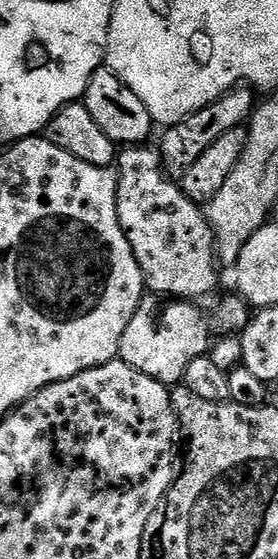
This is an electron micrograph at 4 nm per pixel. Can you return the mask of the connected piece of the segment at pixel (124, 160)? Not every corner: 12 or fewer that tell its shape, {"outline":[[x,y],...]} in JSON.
{"outline":[[149,144],[116,158],[118,219],[145,288],[220,285],[214,233]]}

